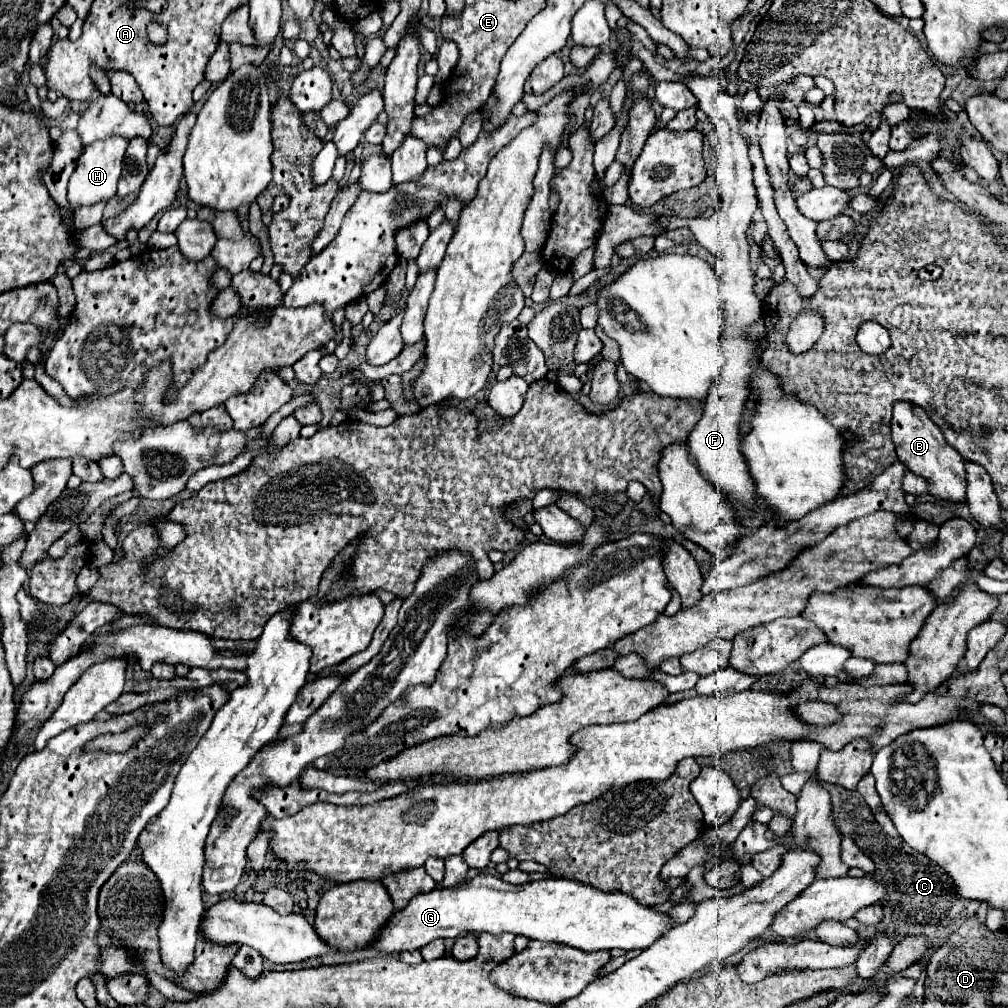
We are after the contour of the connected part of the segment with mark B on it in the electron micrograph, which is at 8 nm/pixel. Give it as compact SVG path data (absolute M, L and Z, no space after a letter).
M898 400L894 402L894 416L892 416L892 442L898 452L898 460L902 460L914 474L926 476L934 488L930 488L932 496L952 502L966 500L966 474L964 474L964 460L946 440L942 430L932 422L926 410L918 408L912 402Z

